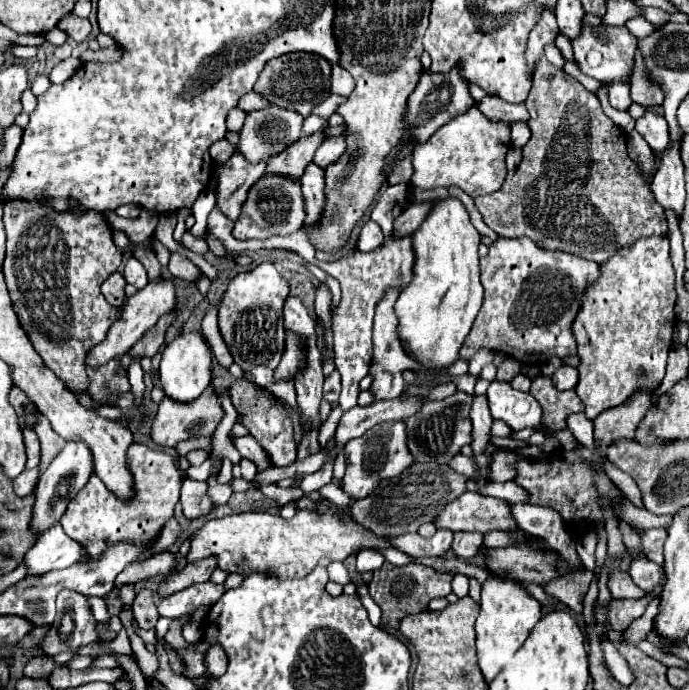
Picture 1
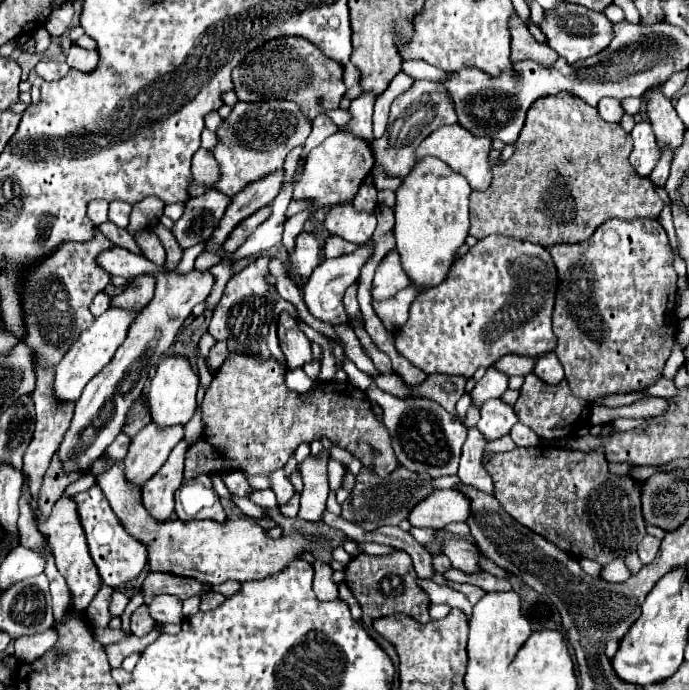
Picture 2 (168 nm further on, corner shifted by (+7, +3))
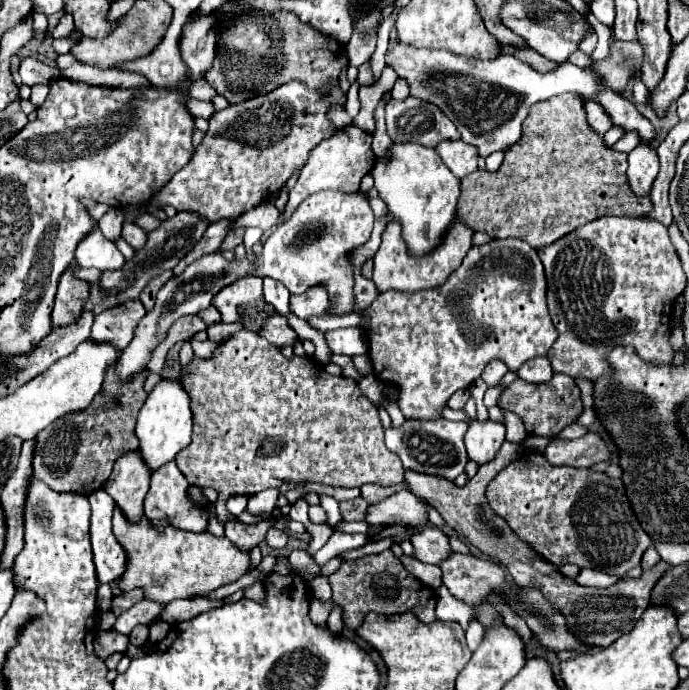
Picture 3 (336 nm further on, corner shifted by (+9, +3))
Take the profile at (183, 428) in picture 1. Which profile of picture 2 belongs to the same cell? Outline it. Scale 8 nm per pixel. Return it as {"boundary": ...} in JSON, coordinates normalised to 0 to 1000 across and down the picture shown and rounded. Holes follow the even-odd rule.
{"boundary":[[[216,612],[199,632],[190,638],[187,655],[181,661],[184,693],[205,704],[216,690],[222,690],[245,661],[245,652],[266,638],[269,617],[242,617],[231,620],[225,612]]]}

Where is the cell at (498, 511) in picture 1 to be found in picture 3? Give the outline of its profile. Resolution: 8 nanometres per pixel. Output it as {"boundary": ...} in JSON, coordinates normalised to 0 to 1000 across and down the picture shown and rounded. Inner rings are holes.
{"boundary":[[[579,710],[570,719],[538,730],[530,742],[533,759],[588,759],[614,762],[620,759],[617,728],[605,725],[594,710]]]}

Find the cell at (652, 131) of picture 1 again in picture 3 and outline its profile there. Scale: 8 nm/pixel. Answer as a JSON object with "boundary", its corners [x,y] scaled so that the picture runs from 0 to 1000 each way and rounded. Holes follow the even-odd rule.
{"boundary":[[[925,212],[913,220],[913,270],[922,284],[939,284],[956,252],[954,220],[945,212]]]}

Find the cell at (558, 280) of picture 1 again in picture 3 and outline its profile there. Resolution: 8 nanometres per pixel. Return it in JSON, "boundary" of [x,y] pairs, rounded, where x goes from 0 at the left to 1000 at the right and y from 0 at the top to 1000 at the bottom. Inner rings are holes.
{"boundary":[[[716,348],[713,354],[701,354],[701,357],[687,357],[681,362],[681,368],[672,374],[669,386],[649,403],[649,409],[643,414],[634,417],[620,417],[620,420],[608,420],[608,423],[576,423],[576,420],[565,420],[565,423],[553,423],[541,441],[536,446],[530,446],[524,452],[524,458],[533,464],[527,470],[530,481],[533,481],[533,493],[536,493],[536,519],[544,536],[544,548],[553,551],[556,557],[570,557],[579,562],[579,591],[585,597],[588,606],[599,606],[599,609],[637,609],[640,597],[649,586],[649,580],[669,562],[681,562],[687,557],[687,551],[692,551],[701,539],[701,533],[707,530],[710,522],[721,519],[730,522],[739,536],[753,536],[756,528],[762,528],[765,522],[776,519],[776,516],[794,516],[797,504],[803,501],[803,496],[808,493],[808,478],[797,461],[794,452],[794,435],[791,435],[791,420],[794,420],[794,409],[791,409],[791,397],[788,397],[788,383],[779,371],[779,362],[774,362],[765,351],[759,348]]]}

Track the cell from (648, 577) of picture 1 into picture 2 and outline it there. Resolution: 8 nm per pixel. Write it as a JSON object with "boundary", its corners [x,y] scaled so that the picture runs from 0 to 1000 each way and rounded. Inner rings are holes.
{"boundary":[[[893,809],[881,820],[875,820],[872,838],[881,843],[907,843],[910,838],[916,838],[916,826],[907,820],[904,809]]]}

